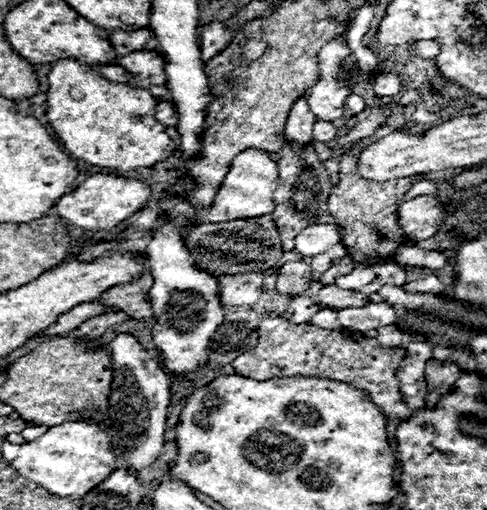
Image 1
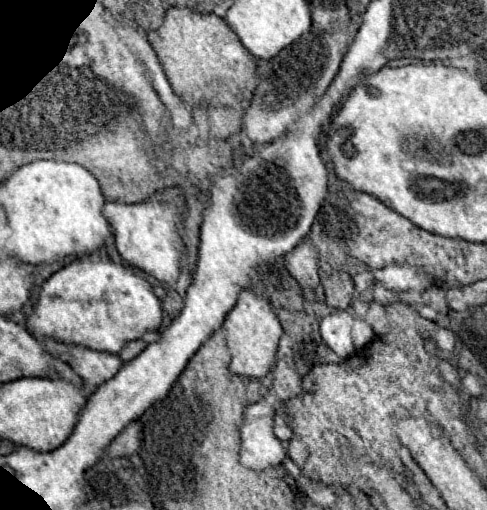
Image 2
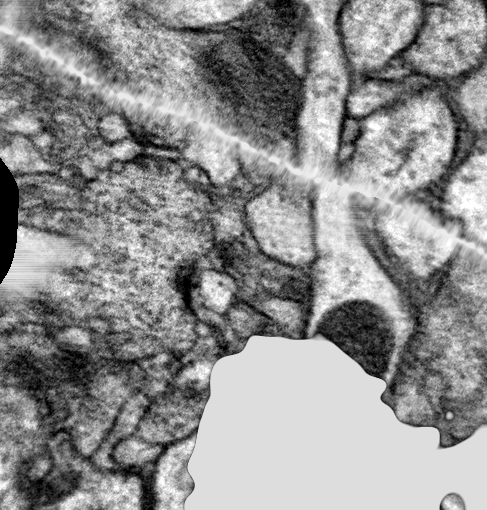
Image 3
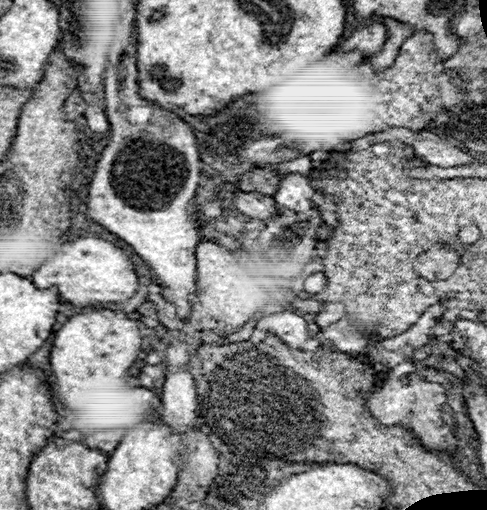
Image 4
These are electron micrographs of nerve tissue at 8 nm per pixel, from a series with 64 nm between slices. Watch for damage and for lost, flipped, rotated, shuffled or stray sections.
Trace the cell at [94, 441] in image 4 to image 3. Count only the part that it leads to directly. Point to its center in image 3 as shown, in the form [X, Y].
[396, 71]

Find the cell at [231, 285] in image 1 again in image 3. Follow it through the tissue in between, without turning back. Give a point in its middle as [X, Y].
[286, 310]

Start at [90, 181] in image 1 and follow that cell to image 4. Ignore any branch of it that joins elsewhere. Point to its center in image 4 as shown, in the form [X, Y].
[92, 270]

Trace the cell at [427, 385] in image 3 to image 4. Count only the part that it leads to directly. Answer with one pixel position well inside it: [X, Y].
[74, 105]

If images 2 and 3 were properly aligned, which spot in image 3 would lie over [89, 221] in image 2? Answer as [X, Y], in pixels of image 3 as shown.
[463, 203]

